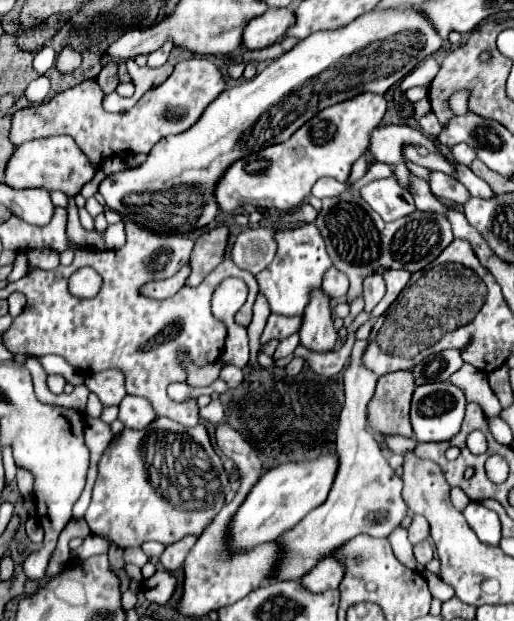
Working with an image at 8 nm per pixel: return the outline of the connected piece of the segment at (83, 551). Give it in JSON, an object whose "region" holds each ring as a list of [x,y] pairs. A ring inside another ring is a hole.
{"region":[[[89,534],[89,536],[85,538],[85,542],[83,542],[77,550],[71,552],[71,556],[73,556],[75,560],[79,560],[79,558],[81,558],[81,560],[87,560],[89,556],[95,556],[95,554],[103,554],[103,552],[107,552],[107,548],[109,548],[109,542],[107,542],[105,538]]]}

